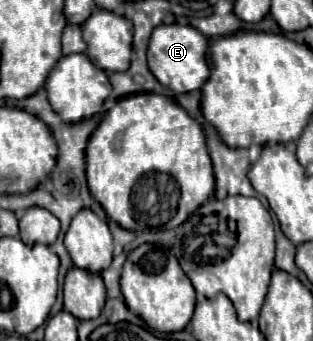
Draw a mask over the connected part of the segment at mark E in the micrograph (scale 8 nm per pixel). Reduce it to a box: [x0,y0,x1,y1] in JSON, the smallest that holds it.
[148,24,210,94]

